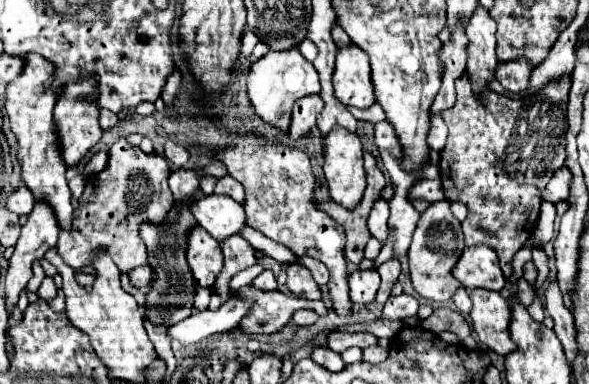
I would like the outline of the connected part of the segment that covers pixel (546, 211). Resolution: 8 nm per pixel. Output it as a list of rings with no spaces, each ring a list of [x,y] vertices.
[[[543,202],[539,222],[531,238],[533,248],[545,248],[545,244],[553,238],[553,220],[555,220],[555,206],[549,202]]]

